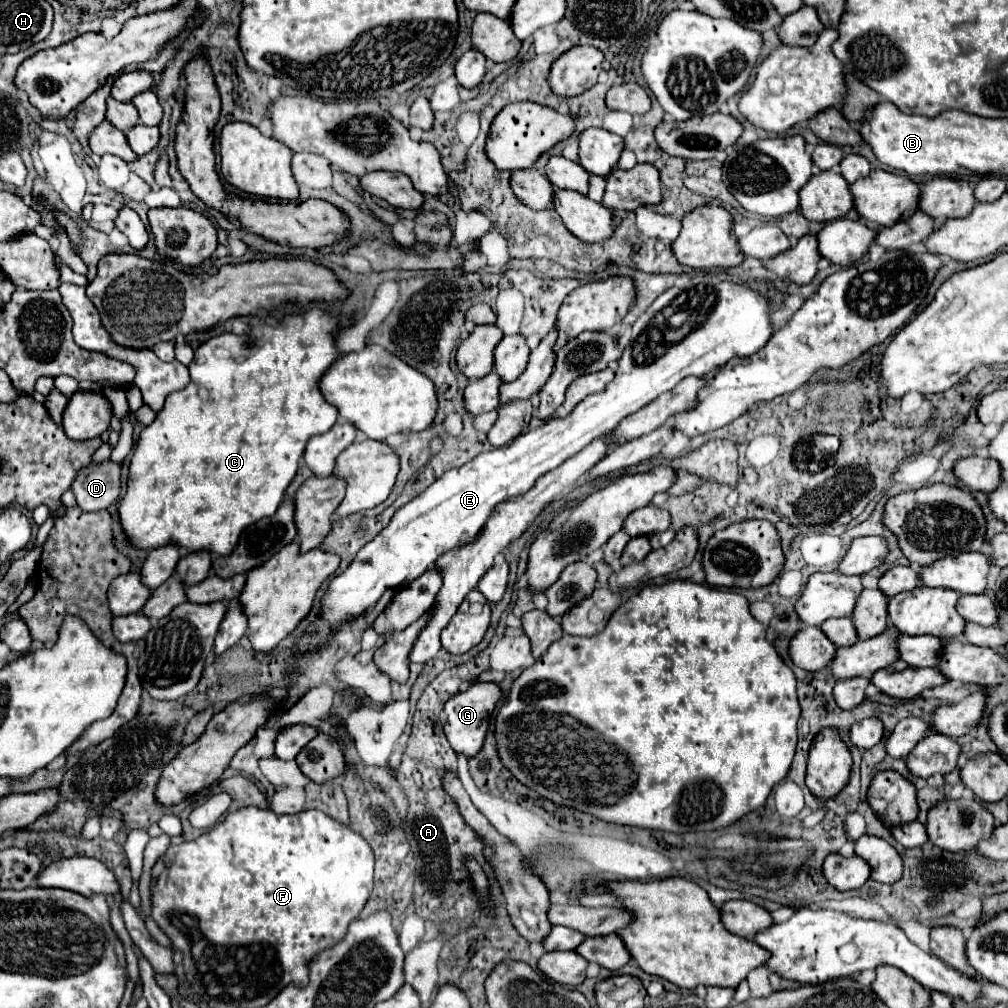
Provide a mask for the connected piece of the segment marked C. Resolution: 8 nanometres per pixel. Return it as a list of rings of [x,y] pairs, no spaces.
[[[309,309],[309,311],[299,313],[299,315],[297,313],[285,315],[275,327],[267,325],[267,323],[259,323],[255,329],[249,331],[249,335],[221,333],[221,335],[211,337],[209,341],[205,341],[197,347],[195,357],[189,363],[189,375],[191,375],[189,385],[181,391],[169,393],[169,397],[165,399],[165,405],[157,413],[155,421],[143,429],[141,439],[135,447],[135,455],[131,459],[131,465],[129,465],[127,493],[121,499],[119,517],[121,517],[123,531],[129,535],[131,543],[135,547],[155,549],[155,547],[161,547],[167,543],[175,543],[179,547],[185,547],[187,551],[211,551],[215,555],[229,555],[233,551],[233,547],[237,545],[241,531],[247,525],[259,521],[261,517],[271,517],[277,511],[287,485],[291,483],[291,479],[297,473],[297,463],[303,457],[307,441],[313,435],[327,433],[337,421],[337,409],[321,397],[319,381],[327,373],[327,369],[341,357],[341,353],[337,349],[337,329],[349,327],[351,321],[353,321],[351,315],[337,315],[337,313],[323,311],[323,309]]]

